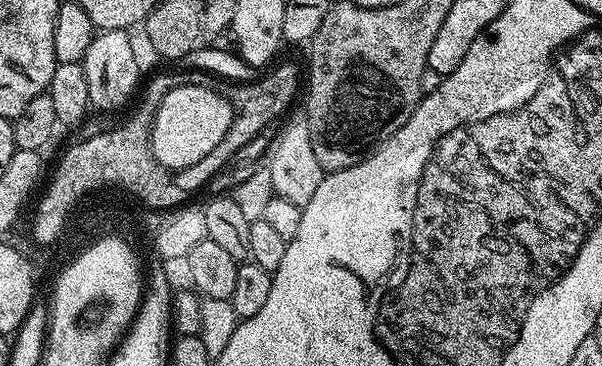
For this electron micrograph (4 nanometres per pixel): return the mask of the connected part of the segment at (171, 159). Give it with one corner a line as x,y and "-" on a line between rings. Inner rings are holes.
181,85
179,89
171,89
171,93
163,97
153,118
153,155
170,173
187,169
187,165
195,165
195,161
207,157
207,153
223,141
231,129
232,120
233,106
221,96
220,90
199,85

